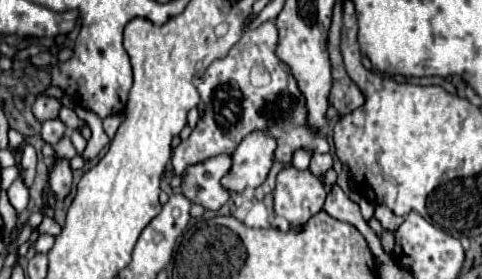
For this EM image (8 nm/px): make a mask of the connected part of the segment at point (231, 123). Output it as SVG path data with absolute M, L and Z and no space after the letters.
M273 21L263 23L257 29L247 29L239 43L223 59L215 59L211 67L195 79L201 101L199 121L193 133L173 149L173 169L181 175L189 165L203 163L209 157L233 153L237 145L251 133L263 131L277 141L275 161L289 165L291 157L299 149L313 153L327 153L329 143L319 137L311 125L307 125L307 103L297 87L291 69L275 55L277 27Z

